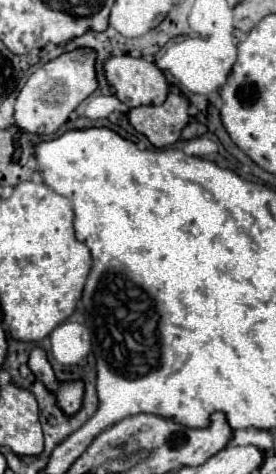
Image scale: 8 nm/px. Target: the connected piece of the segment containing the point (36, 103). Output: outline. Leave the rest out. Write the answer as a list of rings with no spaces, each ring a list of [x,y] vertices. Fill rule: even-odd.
[[[74,49],[62,53],[60,57],[44,63],[36,73],[30,75],[26,85],[22,87],[16,99],[16,127],[30,133],[52,135],[58,131],[62,123],[66,123],[68,115],[98,89],[96,79],[96,51],[94,49]]]

